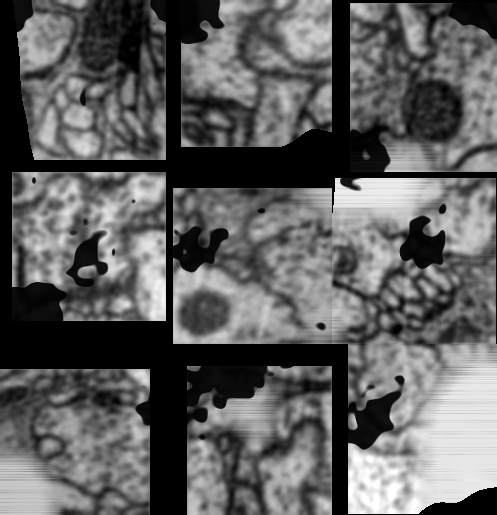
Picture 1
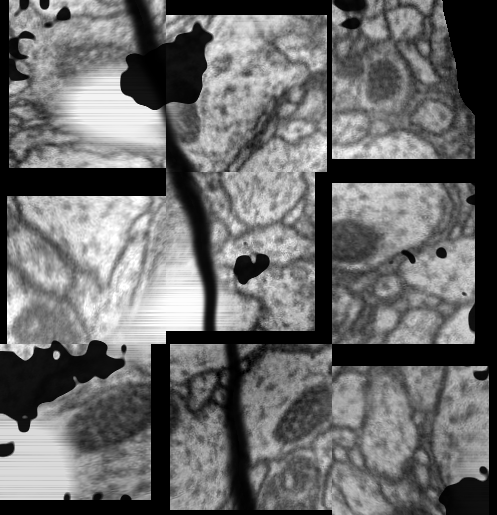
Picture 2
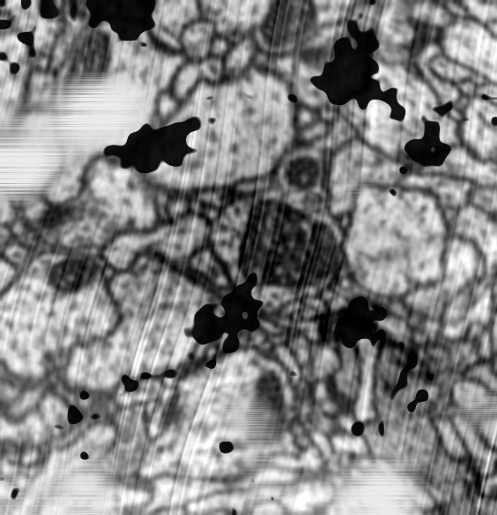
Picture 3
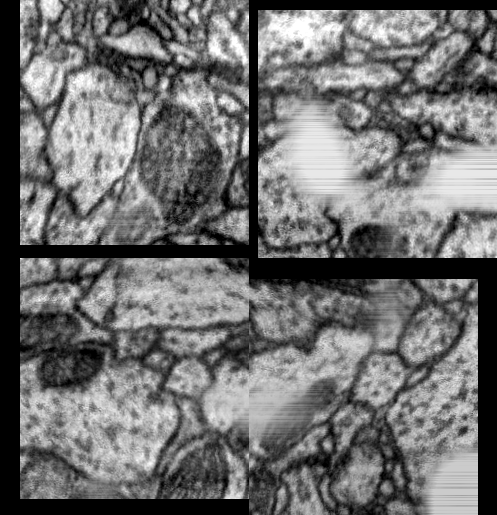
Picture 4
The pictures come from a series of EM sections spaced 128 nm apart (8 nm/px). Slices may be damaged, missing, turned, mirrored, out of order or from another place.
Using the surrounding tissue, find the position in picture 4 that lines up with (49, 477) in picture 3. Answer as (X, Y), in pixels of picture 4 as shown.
(471, 68)

